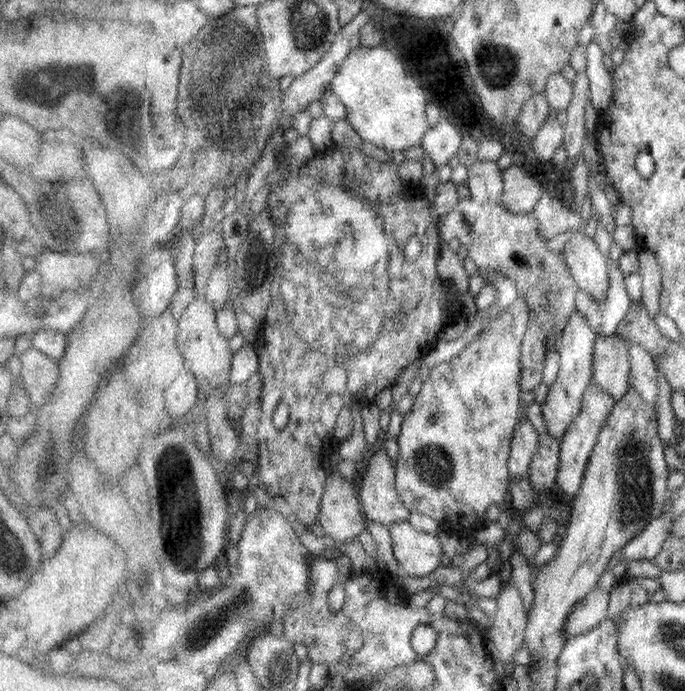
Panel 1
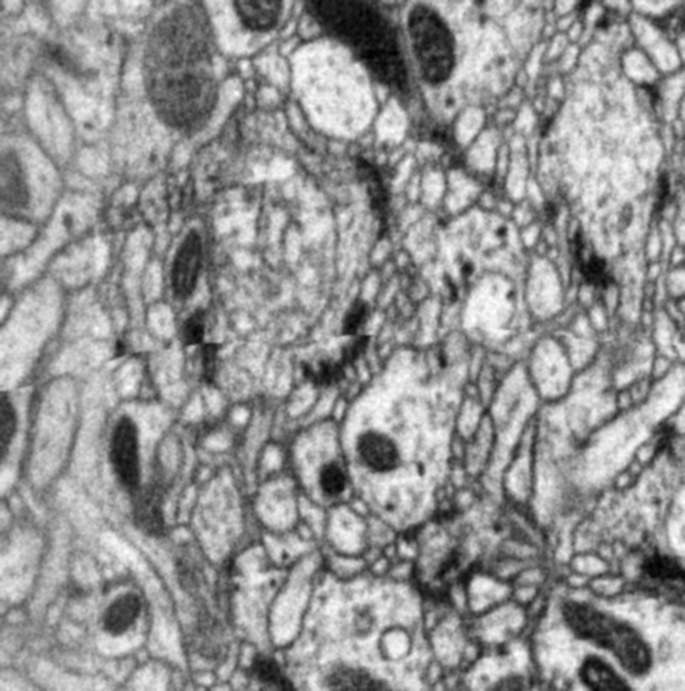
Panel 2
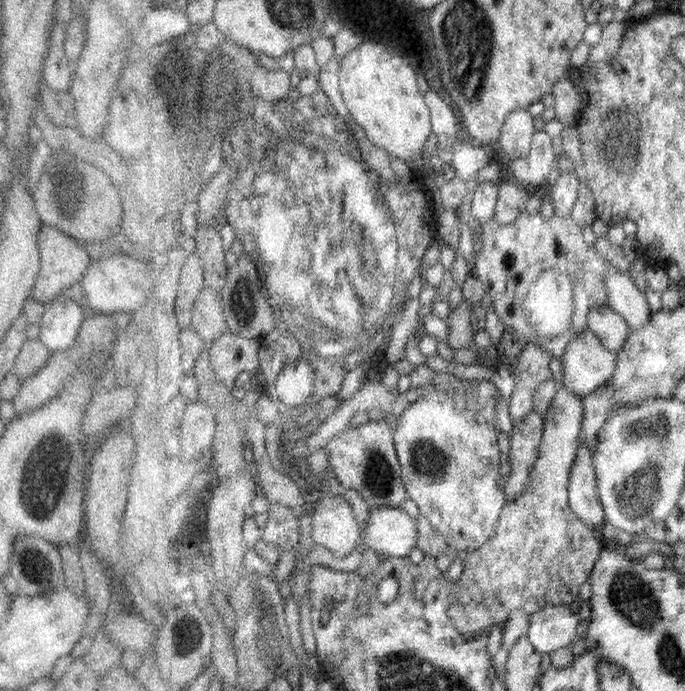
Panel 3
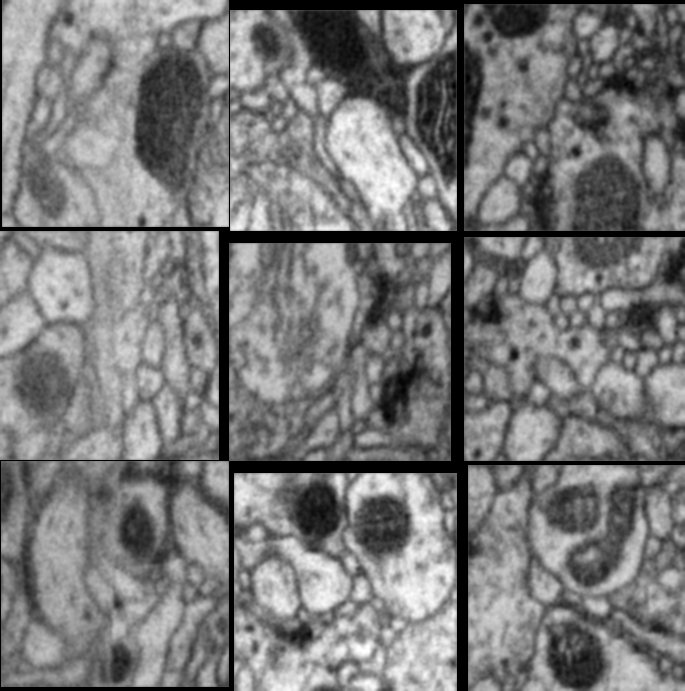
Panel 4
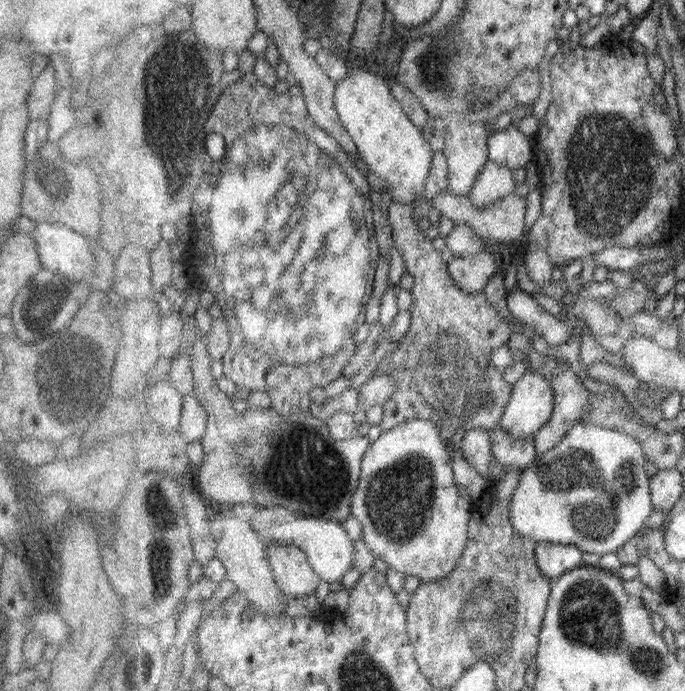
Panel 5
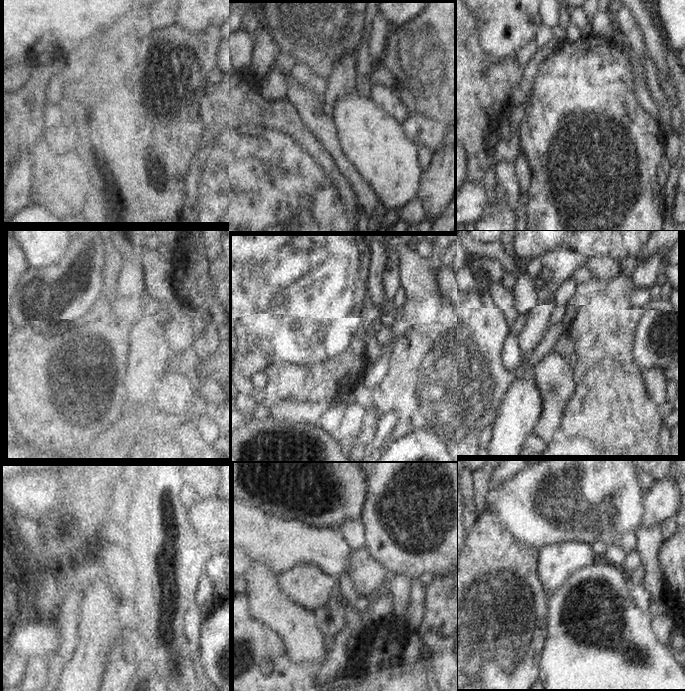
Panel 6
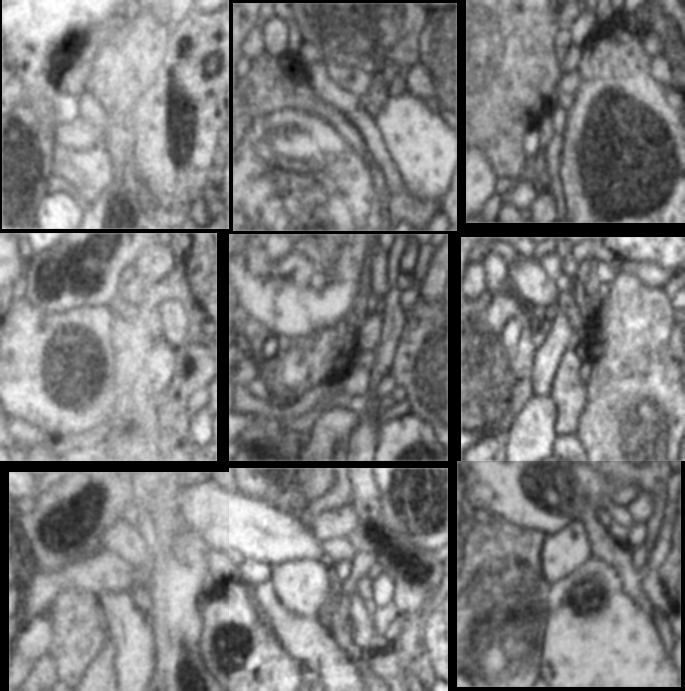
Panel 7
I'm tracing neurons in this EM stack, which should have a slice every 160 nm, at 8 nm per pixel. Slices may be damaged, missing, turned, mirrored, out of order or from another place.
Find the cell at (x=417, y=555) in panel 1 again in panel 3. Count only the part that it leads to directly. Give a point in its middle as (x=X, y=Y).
(x=393, y=531)

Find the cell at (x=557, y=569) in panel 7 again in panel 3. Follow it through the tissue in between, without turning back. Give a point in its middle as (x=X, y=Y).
(x=585, y=499)

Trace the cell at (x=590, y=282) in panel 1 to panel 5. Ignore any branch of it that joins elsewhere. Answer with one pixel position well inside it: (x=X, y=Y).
(x=672, y=370)

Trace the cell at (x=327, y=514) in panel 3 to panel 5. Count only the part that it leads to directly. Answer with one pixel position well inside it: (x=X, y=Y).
(x=291, y=565)

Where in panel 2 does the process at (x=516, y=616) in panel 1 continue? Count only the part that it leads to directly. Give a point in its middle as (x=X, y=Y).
(x=449, y=638)

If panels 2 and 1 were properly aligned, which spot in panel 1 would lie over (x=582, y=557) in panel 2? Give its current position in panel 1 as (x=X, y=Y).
(x=637, y=563)

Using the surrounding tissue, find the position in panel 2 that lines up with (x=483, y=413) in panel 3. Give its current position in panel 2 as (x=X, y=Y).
(x=426, y=415)

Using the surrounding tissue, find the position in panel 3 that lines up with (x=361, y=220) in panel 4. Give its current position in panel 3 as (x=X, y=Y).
(x=384, y=170)

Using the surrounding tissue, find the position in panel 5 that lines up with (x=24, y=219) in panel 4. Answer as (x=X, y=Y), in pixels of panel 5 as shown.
(x=33, y=212)

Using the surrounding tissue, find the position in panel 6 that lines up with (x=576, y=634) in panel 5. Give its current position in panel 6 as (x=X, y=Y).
(x=585, y=632)

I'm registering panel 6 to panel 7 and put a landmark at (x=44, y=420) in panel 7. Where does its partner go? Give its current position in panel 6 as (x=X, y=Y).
(x=50, y=434)

